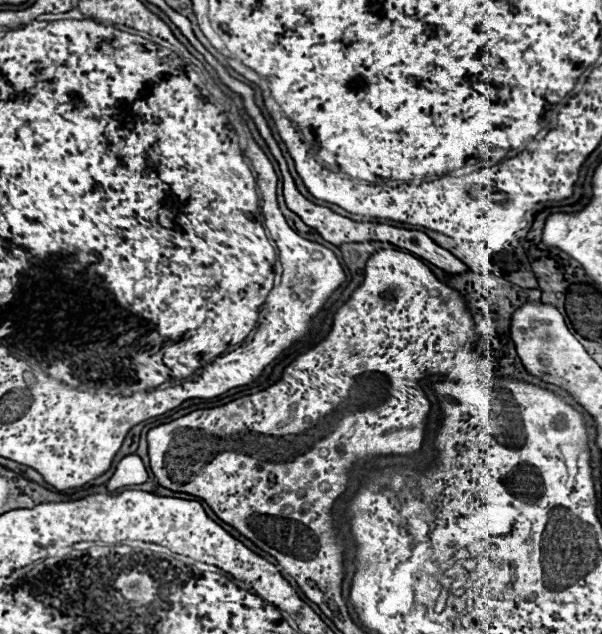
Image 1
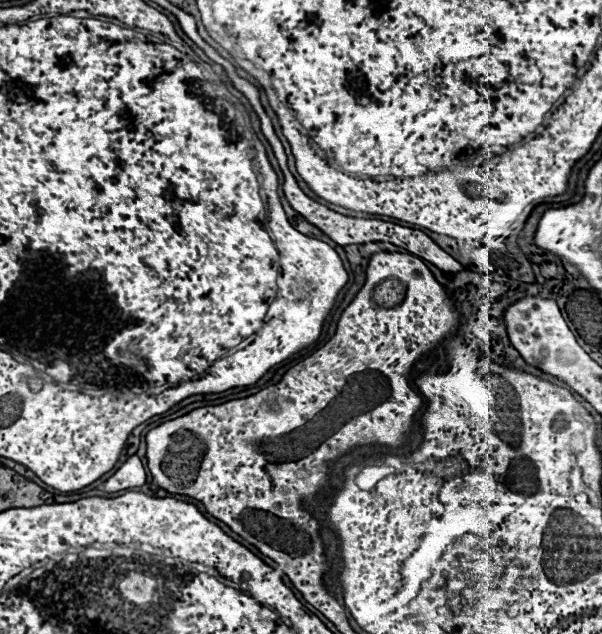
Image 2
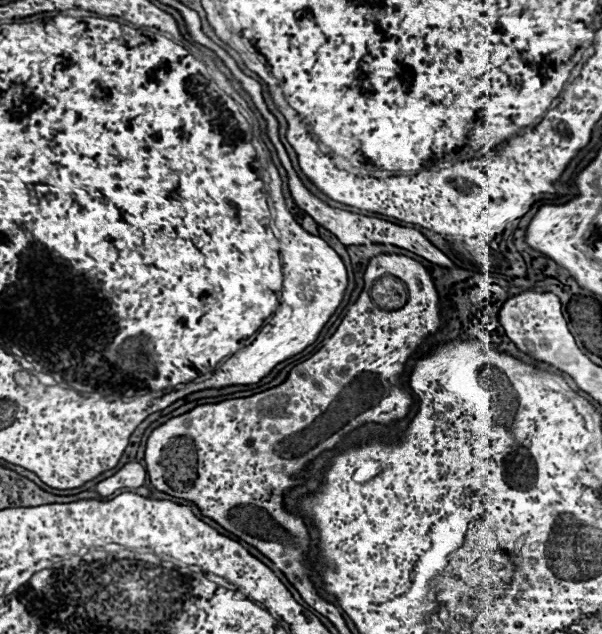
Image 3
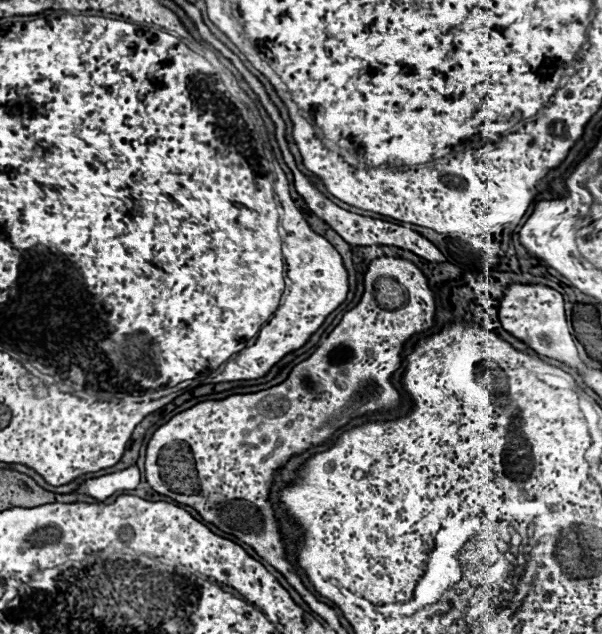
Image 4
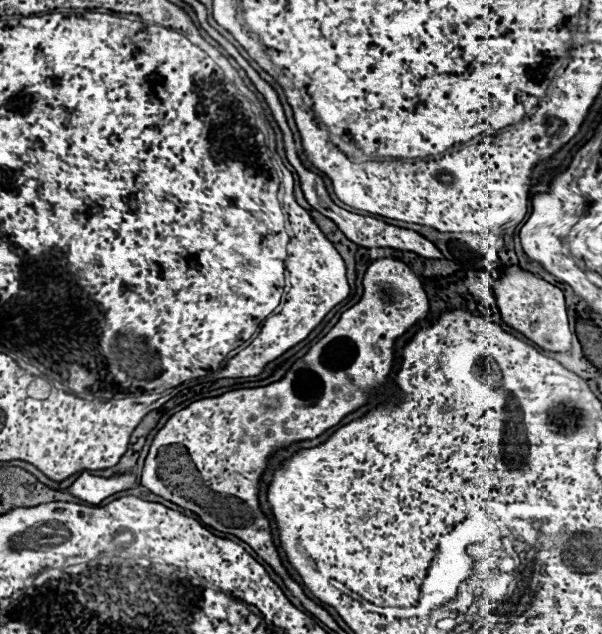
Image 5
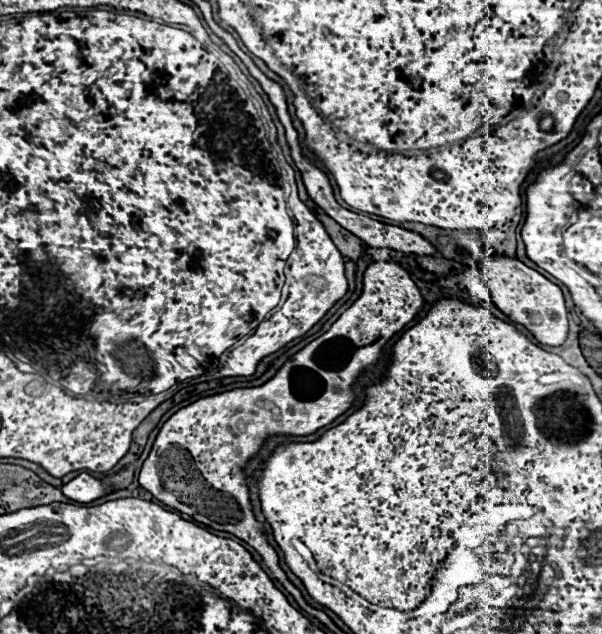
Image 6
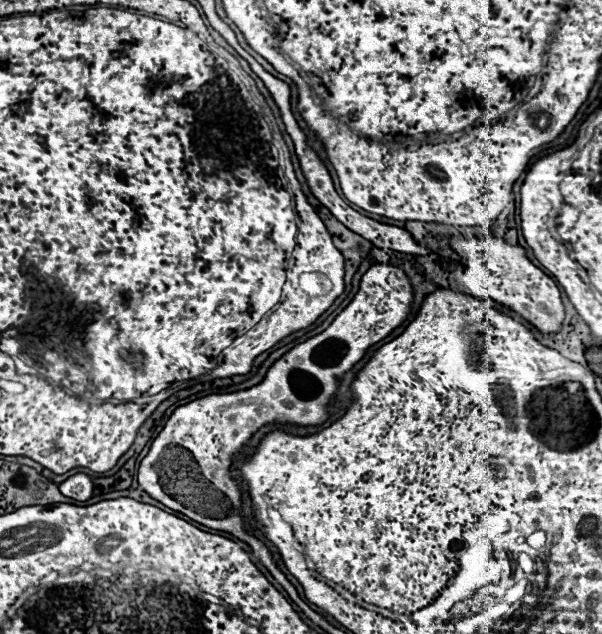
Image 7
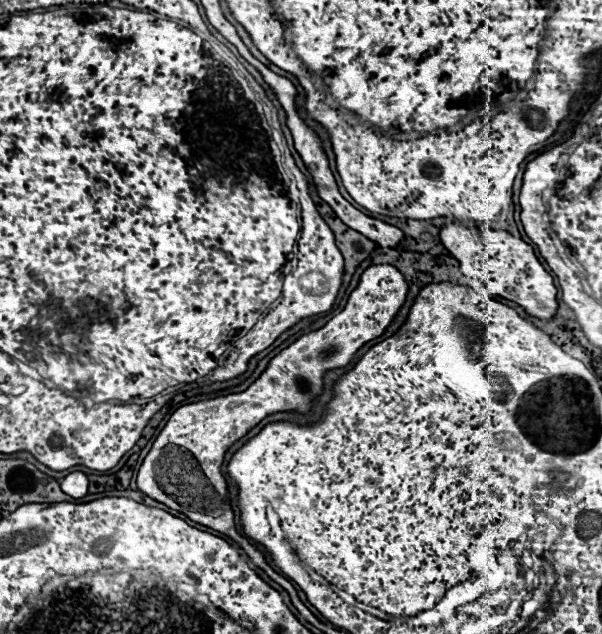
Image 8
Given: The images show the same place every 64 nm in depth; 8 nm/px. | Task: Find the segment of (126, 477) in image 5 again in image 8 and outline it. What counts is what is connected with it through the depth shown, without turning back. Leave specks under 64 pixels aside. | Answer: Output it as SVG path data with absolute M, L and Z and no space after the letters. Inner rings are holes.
M72 472L62 482L62 492L72 498L84 498L88 494L88 476L84 472Z

